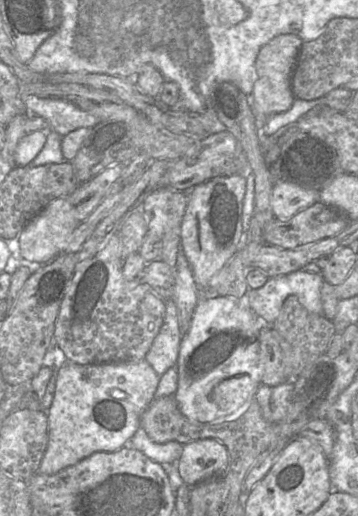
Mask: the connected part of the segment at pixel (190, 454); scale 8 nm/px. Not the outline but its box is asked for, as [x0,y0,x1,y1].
[178,438,228,486]

